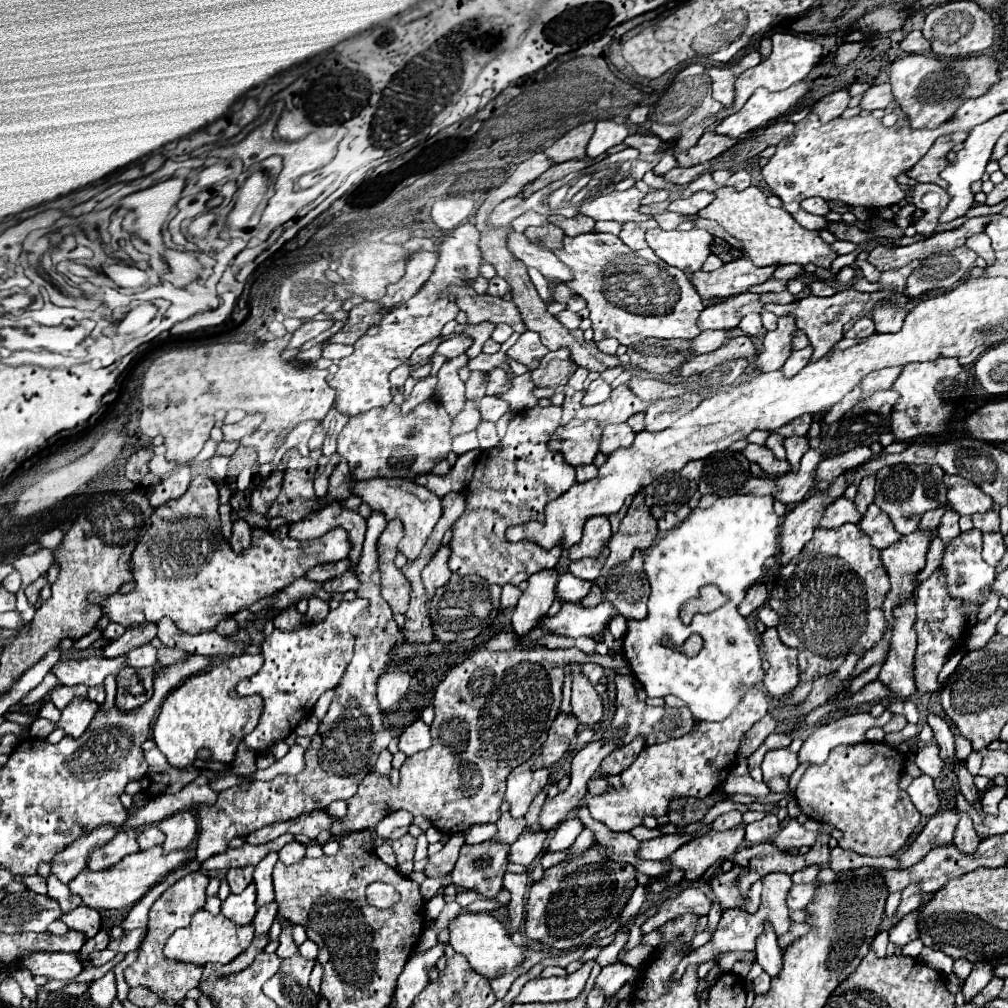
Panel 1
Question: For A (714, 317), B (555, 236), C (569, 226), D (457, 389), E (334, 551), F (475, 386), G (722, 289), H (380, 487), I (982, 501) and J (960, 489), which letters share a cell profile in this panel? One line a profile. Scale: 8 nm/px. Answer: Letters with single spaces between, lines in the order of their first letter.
A
B
C
D
E
F
G
H
I J

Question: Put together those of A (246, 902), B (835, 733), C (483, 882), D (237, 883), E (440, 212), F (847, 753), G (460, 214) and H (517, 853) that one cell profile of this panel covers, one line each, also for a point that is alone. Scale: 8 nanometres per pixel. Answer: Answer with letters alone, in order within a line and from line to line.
A
B
C
D
E G
F
H

